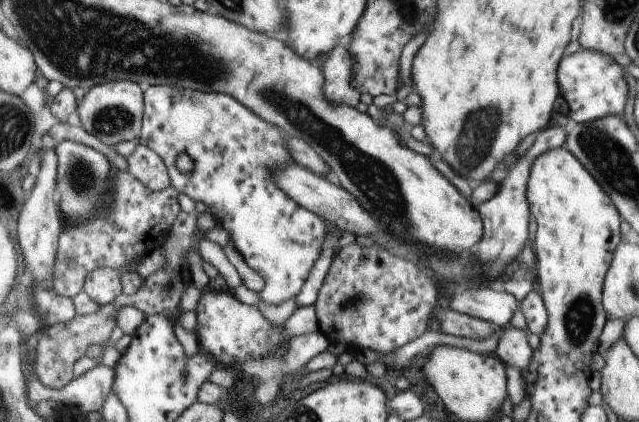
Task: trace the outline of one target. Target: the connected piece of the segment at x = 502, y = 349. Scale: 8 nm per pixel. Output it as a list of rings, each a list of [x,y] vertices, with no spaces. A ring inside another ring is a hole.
[[[507,327],[499,339],[494,355],[501,358],[507,366],[521,372],[527,371],[535,356],[535,349],[531,347],[529,335],[528,331]]]

